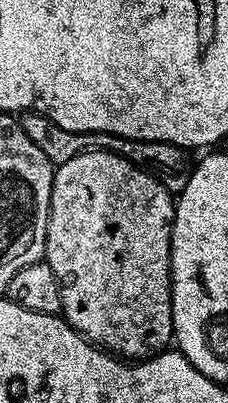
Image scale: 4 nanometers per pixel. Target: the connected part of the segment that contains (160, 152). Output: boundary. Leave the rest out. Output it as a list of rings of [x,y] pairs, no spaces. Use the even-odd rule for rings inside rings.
[[[26,111],[19,116],[22,129],[42,153],[54,165],[59,165],[78,157],[82,153],[114,153],[128,159],[136,167],[141,167],[146,173],[150,173],[165,189],[173,193],[179,193],[186,189],[186,181],[190,181],[192,167],[186,156],[185,148],[175,147],[169,143],[159,143],[158,141],[138,141],[137,139],[123,139],[117,135],[107,135],[106,133],[74,133],[54,125],[45,115],[39,115],[37,111]]]

